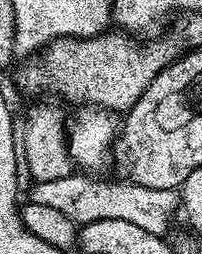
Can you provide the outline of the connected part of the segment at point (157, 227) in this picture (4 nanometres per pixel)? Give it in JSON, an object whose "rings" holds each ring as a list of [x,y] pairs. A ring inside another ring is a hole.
{"rings":[[[73,173],[66,177],[60,177],[53,181],[35,182],[27,202],[34,205],[51,206],[58,213],[77,223],[77,226],[90,224],[98,220],[122,220],[129,221],[132,225],[141,226],[148,233],[163,236],[164,220],[170,218],[175,209],[179,208],[179,196],[176,191],[146,189],[127,181],[116,181],[120,183],[106,183],[96,181],[93,176],[84,173]]]}

